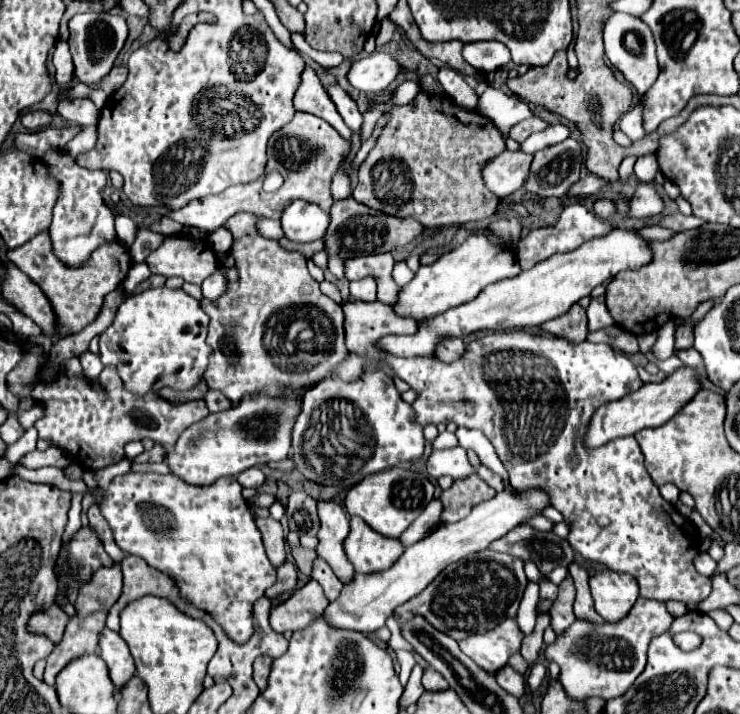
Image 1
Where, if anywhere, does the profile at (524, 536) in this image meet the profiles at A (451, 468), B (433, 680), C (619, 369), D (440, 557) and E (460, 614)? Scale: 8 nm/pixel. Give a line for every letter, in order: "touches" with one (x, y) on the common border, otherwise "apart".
A: apart
B: apart
C: touches (570, 545)
D: touches (507, 533)
E: touches (506, 553)

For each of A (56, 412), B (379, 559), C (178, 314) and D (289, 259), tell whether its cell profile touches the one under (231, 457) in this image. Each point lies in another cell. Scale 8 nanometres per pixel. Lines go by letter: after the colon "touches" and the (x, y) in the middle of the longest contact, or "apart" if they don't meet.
A: touches (185, 429)
B: apart
C: apart
D: touches (258, 393)

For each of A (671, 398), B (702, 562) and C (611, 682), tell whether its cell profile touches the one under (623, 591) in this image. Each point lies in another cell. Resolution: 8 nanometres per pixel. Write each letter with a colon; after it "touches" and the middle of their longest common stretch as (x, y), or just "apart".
A: apart
B: apart
C: touches (626, 614)

